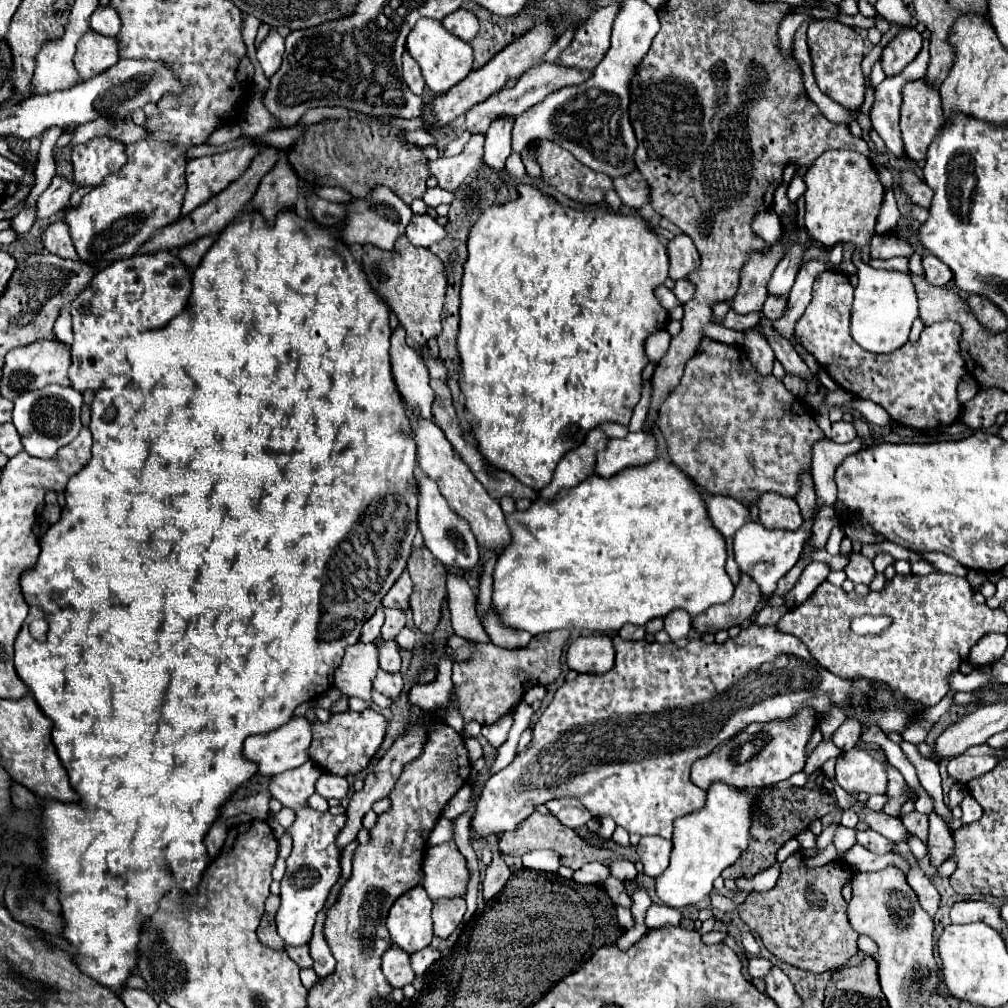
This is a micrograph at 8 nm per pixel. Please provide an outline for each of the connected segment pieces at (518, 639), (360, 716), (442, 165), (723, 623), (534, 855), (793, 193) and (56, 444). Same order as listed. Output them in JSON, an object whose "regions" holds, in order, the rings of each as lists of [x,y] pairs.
{"regions":[[[[494,608],[484,614],[482,626],[490,640],[502,648],[524,648],[532,638],[524,630],[510,630],[510,626],[502,626],[502,622],[498,622],[498,614],[494,614]]],[[[374,710],[332,714],[328,722],[314,722],[314,740],[310,744],[310,760],[324,772],[336,776],[352,776],[362,772],[386,736],[386,718]]],[[[474,134],[458,156],[452,158],[440,156],[438,160],[428,162],[428,168],[438,178],[440,188],[454,192],[474,170],[482,166],[482,152],[484,152],[484,136]]],[[[742,574],[734,596],[724,604],[710,606],[702,616],[696,616],[692,620],[694,622],[692,628],[698,632],[710,632],[710,634],[718,630],[728,630],[736,624],[746,622],[754,614],[760,600],[762,596],[760,596],[758,584],[752,582],[746,574]]],[[[532,850],[530,854],[522,856],[522,866],[536,872],[556,872],[560,868],[558,860],[558,854],[554,854],[552,850]]],[[[796,174],[796,176],[792,178],[790,186],[788,186],[788,200],[790,200],[792,204],[796,204],[798,198],[800,198],[804,192],[806,192],[806,184],[802,182],[802,176]]],[[[50,384],[42,390],[26,392],[14,400],[14,410],[12,410],[12,424],[16,426],[24,450],[30,456],[36,458],[52,458],[62,446],[70,444],[80,428],[80,410],[82,410],[82,394],[76,392],[74,388],[64,388],[58,384]]]]}

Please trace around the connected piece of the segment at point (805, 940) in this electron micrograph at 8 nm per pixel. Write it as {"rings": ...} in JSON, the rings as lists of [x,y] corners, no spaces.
{"rings":[[[792,854],[782,862],[782,872],[772,890],[750,892],[744,904],[732,904],[732,900],[728,900],[720,894],[712,894],[712,906],[720,908],[720,910],[730,910],[730,908],[738,910],[738,914],[746,922],[746,926],[762,938],[762,944],[774,956],[778,956],[782,962],[792,964],[796,968],[820,974],[820,972],[844,966],[846,960],[858,952],[858,946],[856,946],[858,932],[852,930],[852,926],[846,918],[846,900],[842,898],[842,886],[850,882],[850,876],[852,876],[852,872],[848,870],[846,864],[832,862],[832,864],[820,866],[820,868],[804,868],[800,854]]]}

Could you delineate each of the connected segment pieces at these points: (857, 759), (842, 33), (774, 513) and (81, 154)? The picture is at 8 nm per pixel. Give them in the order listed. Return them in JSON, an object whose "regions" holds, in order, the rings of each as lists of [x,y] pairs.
{"regions":[[[[848,750],[836,758],[834,780],[848,794],[884,794],[888,786],[884,764],[862,750]]],[[[814,20],[808,28],[808,48],[818,88],[824,94],[830,94],[830,98],[836,100],[840,106],[848,110],[858,110],[858,106],[864,102],[864,76],[860,70],[860,62],[864,58],[862,36],[854,28],[840,22]]],[[[774,492],[762,494],[758,500],[758,520],[766,528],[780,528],[780,530],[798,530],[802,526],[800,508],[794,498],[786,498]]],[[[92,138],[72,148],[72,178],[78,186],[98,186],[102,178],[126,164],[124,144],[112,138]]]]}

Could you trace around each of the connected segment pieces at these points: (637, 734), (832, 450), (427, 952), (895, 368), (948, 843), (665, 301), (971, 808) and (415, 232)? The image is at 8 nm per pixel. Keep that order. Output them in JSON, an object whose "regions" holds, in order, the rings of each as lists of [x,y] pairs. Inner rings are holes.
{"regions":[[[[750,624],[736,638],[728,638],[726,644],[690,640],[684,648],[678,648],[674,642],[626,642],[620,636],[614,636],[614,648],[614,668],[606,674],[578,674],[576,680],[564,682],[536,722],[534,736],[526,750],[522,750],[504,770],[488,778],[470,822],[470,828],[478,838],[488,840],[488,836],[516,830],[536,806],[546,804],[548,800],[576,798],[594,814],[594,818],[612,816],[616,824],[628,832],[670,840],[674,818],[704,806],[704,790],[690,782],[692,762],[710,754],[710,750],[736,736],[748,724],[788,720],[804,708],[814,710],[820,724],[832,704],[838,706],[846,718],[854,718],[862,728],[878,726],[884,734],[902,734],[908,724],[918,718],[918,708],[898,694],[898,690],[888,684],[872,684],[864,678],[844,680],[834,676],[810,658],[810,652],[798,638],[778,632],[774,626]],[[880,688],[888,690],[894,696],[894,702],[880,702],[876,696]],[[854,692],[862,694],[860,704],[854,704]],[[860,710],[868,710],[870,716],[864,718]]],[[[824,438],[824,440],[820,440],[818,444],[814,444],[814,450],[812,450],[812,452],[814,452],[814,456],[812,456],[812,478],[814,478],[814,484],[816,484],[816,498],[818,498],[816,504],[820,504],[820,502],[834,504],[834,502],[836,502],[834,472],[836,472],[836,468],[842,464],[842,460],[844,460],[846,456],[856,454],[860,448],[862,448],[862,440],[860,440],[860,438],[856,438],[856,440],[848,442],[848,444],[836,444],[836,442]]],[[[430,946],[430,948],[414,952],[410,958],[412,958],[412,970],[416,972],[416,976],[422,976],[436,960],[440,960],[440,950]]],[[[828,270],[816,278],[812,302],[796,322],[796,338],[818,360],[818,364],[838,382],[840,388],[862,400],[880,404],[890,418],[908,428],[936,428],[958,420],[960,402],[956,388],[966,374],[964,360],[958,354],[960,326],[956,322],[938,322],[922,330],[920,340],[898,348],[892,354],[868,354],[854,344],[850,318],[854,288],[846,274]]],[[[930,814],[930,834],[928,834],[928,856],[930,856],[930,864],[932,866],[940,866],[944,860],[950,858],[952,850],[954,850],[954,840],[952,834],[946,826],[946,822],[942,818],[938,818],[938,814]]],[[[665,285],[657,287],[655,295],[660,304],[668,311],[683,305]]],[[[970,794],[964,796],[964,800],[960,802],[960,808],[962,808],[962,822],[964,824],[980,820],[980,816],[982,816],[982,806]]],[[[424,214],[424,216],[414,216],[412,218],[412,222],[406,228],[406,236],[414,246],[430,248],[432,244],[440,242],[446,236],[446,230],[434,218]]]]}

